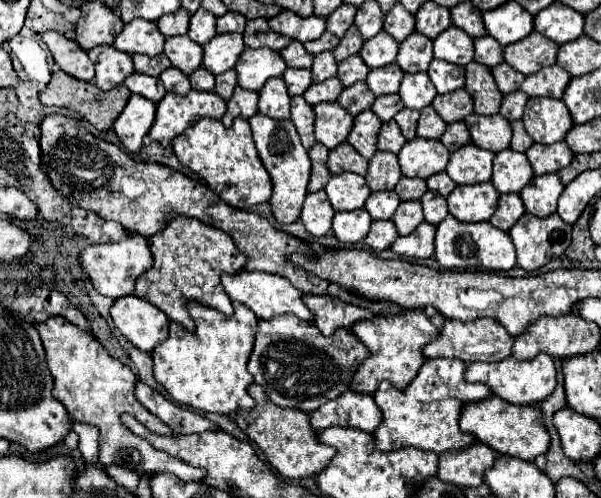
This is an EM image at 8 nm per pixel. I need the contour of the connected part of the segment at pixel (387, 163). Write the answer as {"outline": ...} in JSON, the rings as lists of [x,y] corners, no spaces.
{"outline":[[[378,151],[370,159],[370,167],[366,173],[366,183],[372,191],[386,191],[394,189],[396,183],[400,181],[402,171],[398,167],[398,157],[394,153]]]}

